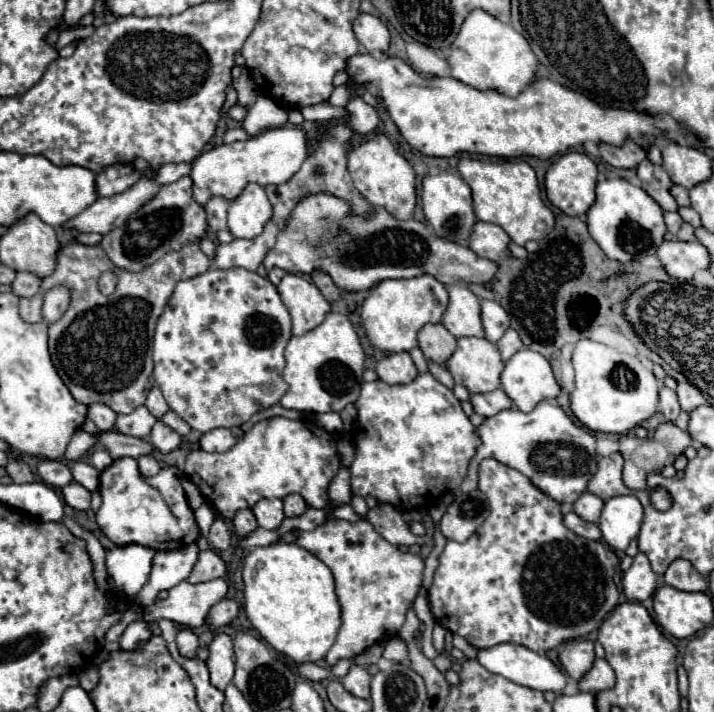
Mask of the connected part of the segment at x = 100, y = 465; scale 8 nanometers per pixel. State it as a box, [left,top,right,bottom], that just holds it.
[90,449,112,471]

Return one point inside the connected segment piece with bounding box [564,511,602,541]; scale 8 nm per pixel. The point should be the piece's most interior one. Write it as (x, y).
(571, 520)

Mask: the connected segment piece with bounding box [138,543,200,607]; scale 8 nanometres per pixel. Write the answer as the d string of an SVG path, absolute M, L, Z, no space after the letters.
M196 543L186 545L182 549L174 549L174 551L156 551L154 561L152 561L150 579L138 593L140 605L142 607L152 605L160 591L168 591L174 585L178 585L178 581L188 579L192 567L198 561L198 553L200 551Z

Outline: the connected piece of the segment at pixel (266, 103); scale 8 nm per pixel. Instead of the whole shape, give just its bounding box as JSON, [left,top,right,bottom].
[244,95,288,133]

